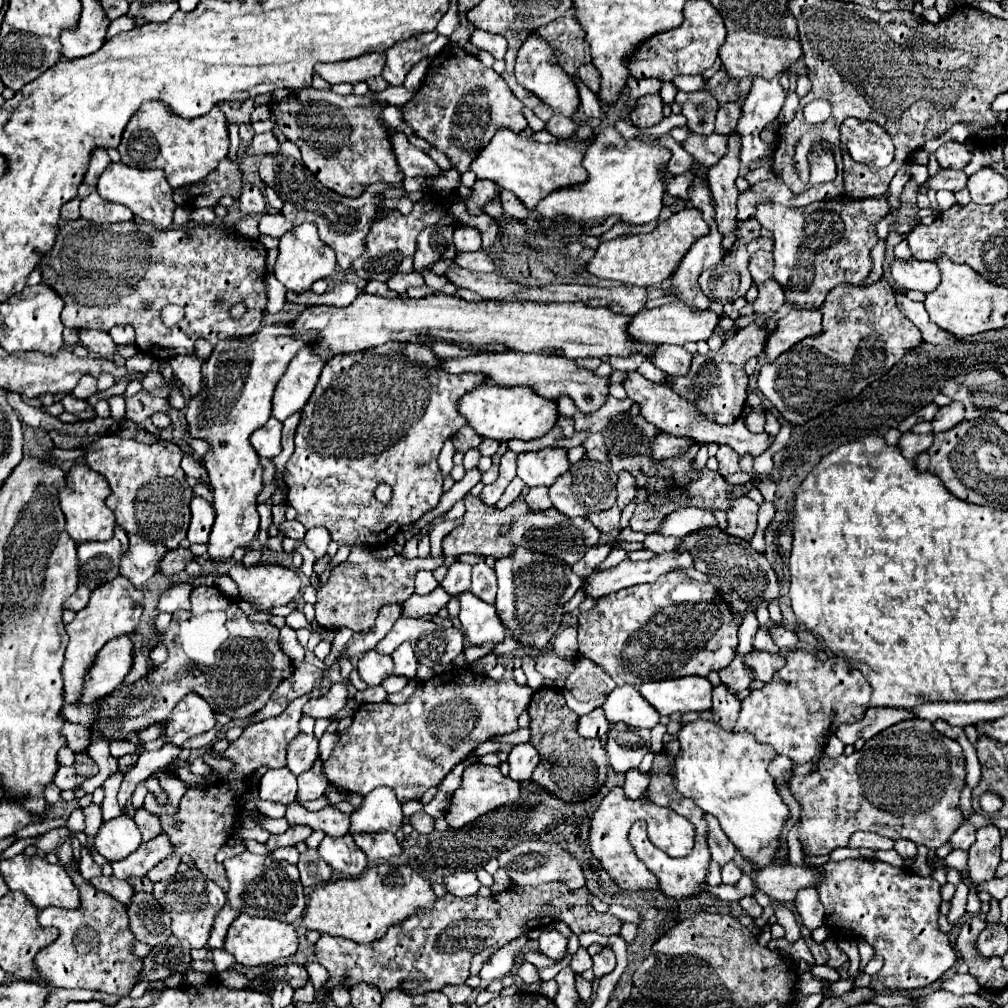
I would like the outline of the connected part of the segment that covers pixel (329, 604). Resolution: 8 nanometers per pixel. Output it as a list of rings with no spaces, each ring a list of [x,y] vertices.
[[[352,548],[346,562],[334,566],[328,580],[320,583],[315,603],[315,619],[320,627],[330,630],[352,628],[353,632],[364,632],[372,628],[380,608],[384,604],[400,604],[414,592],[414,578],[418,570],[434,570],[444,562],[444,558],[414,558],[392,556],[388,560],[378,560],[368,548]]]

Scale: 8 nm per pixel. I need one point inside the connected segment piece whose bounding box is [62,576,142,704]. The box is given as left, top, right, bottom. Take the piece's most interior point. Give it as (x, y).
(115, 608)

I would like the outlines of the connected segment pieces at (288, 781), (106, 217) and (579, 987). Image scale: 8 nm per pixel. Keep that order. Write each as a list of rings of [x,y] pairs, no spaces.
[[[288,768],[268,770],[260,778],[258,794],[262,800],[290,804],[296,800],[296,776]]]
[[[92,192],[82,200],[80,212],[82,218],[88,222],[122,222],[134,218],[130,208],[124,208],[122,204],[112,204],[110,200],[104,200],[98,192]]]
[[[576,976],[576,992],[584,1002],[588,1002],[592,998],[592,982],[582,976]]]

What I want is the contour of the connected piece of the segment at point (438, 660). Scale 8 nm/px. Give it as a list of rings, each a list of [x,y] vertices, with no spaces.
[[[402,618],[396,620],[394,628],[384,636],[384,640],[380,640],[380,644],[376,646],[376,652],[380,654],[392,654],[402,642],[410,642],[414,648],[414,654],[418,658],[420,664],[432,668],[436,664],[450,664],[456,656],[462,654],[464,650],[464,636],[458,628],[448,628],[448,630],[438,630],[434,622],[430,620],[422,620],[422,618]]]

